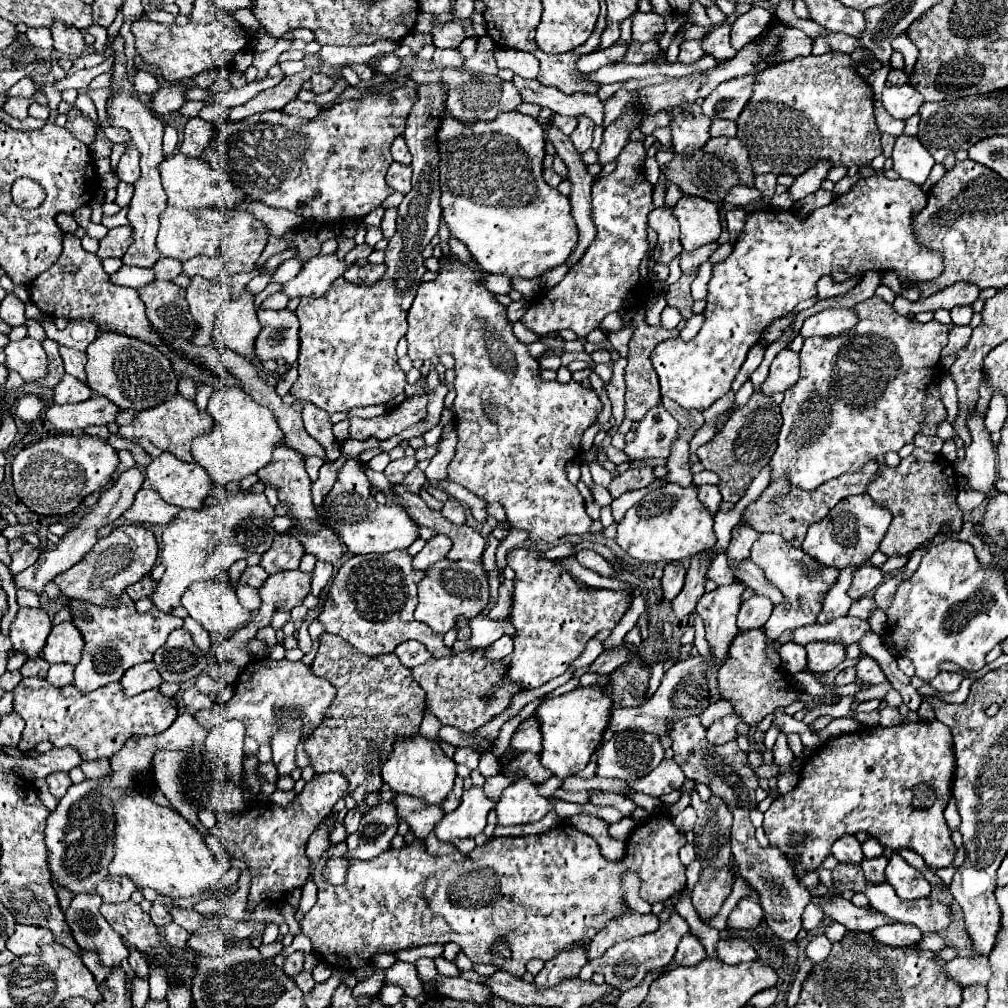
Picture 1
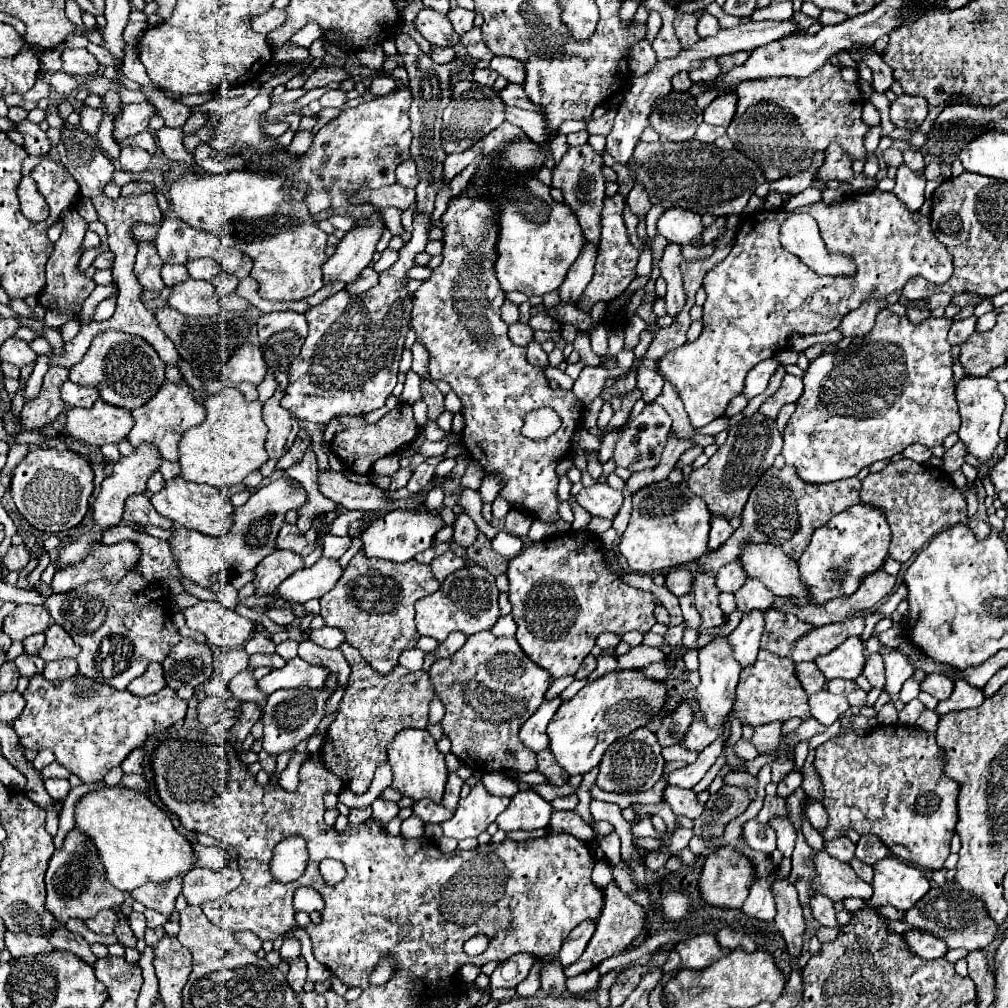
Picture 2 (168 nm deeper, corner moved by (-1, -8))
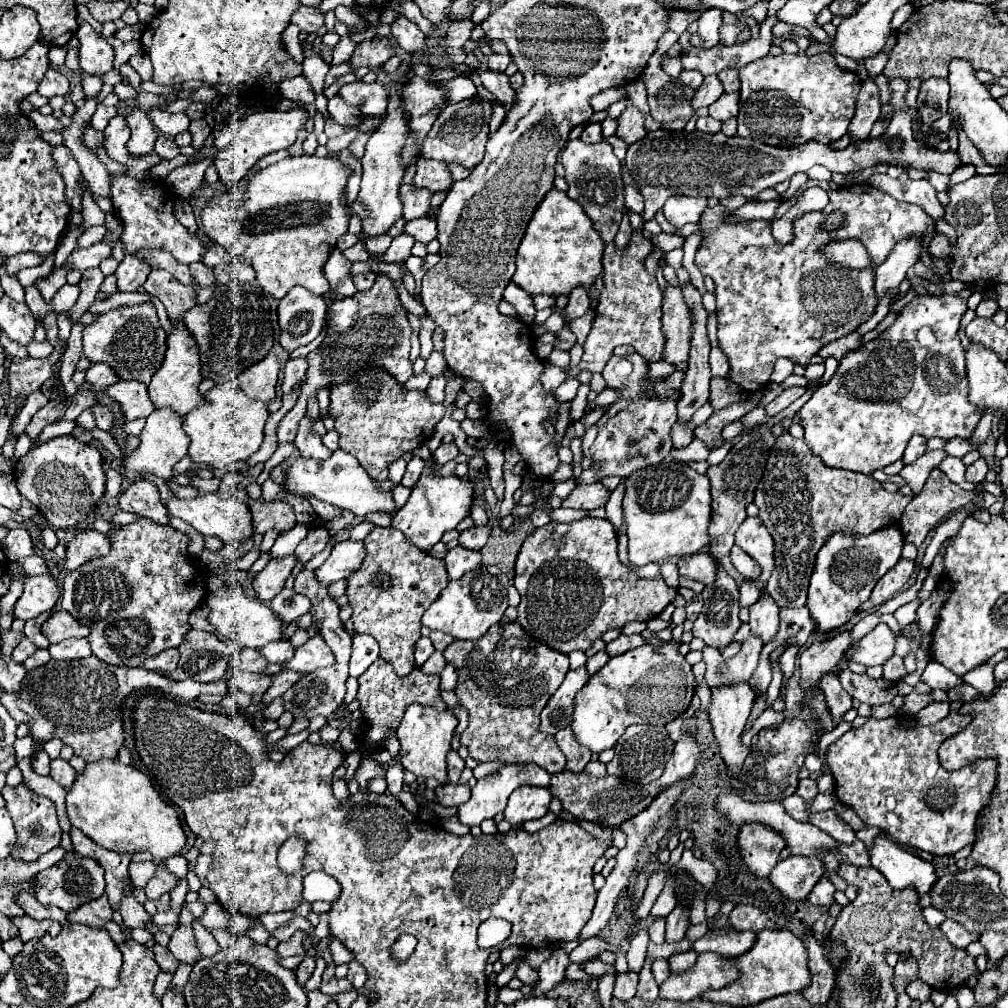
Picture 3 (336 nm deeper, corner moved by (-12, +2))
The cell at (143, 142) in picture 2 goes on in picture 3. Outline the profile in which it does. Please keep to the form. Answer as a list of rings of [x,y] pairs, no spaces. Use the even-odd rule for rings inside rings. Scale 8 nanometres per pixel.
[[[164,135],[158,137],[154,151],[160,155],[160,159],[172,159],[172,157],[176,157],[180,153],[178,145],[174,143],[174,139],[172,137],[164,137]]]

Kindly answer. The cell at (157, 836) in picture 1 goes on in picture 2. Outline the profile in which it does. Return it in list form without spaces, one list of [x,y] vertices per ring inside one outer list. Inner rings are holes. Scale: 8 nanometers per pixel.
[[[105,787],[85,795],[77,801],[75,825],[95,841],[107,879],[119,891],[133,891],[149,881],[167,883],[197,867],[189,839],[173,827],[165,811],[133,789]]]

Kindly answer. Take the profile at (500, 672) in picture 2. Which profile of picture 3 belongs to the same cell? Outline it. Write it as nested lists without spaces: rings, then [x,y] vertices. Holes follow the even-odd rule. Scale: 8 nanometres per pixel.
[[[496,623],[484,637],[480,637],[480,641],[454,641],[446,647],[444,657],[458,669],[456,697],[470,713],[470,723],[466,731],[462,731],[460,743],[468,747],[472,759],[478,763],[536,763],[548,773],[564,771],[566,757],[556,745],[554,735],[540,731],[540,711],[564,681],[568,671],[568,655],[528,637],[518,623]]]

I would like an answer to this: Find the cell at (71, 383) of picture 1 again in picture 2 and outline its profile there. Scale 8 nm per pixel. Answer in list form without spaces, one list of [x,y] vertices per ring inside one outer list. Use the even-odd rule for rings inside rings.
[[[65,381],[61,387],[61,399],[65,407],[89,409],[99,399],[99,393],[93,387],[81,387],[81,385],[75,385],[73,381]]]

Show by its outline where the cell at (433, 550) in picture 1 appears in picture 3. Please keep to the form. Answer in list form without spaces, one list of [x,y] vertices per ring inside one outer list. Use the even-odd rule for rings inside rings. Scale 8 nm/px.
[[[454,547],[452,551],[446,553],[444,563],[446,563],[446,571],[450,579],[460,579],[464,573],[478,569],[482,561],[482,555],[478,551],[470,551],[464,547]]]

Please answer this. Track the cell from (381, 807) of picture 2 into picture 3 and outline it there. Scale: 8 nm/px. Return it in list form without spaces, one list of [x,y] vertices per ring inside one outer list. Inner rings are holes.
[[[392,759],[386,771],[386,781],[388,781],[388,791],[396,797],[402,791],[402,783],[404,783],[404,767]]]

